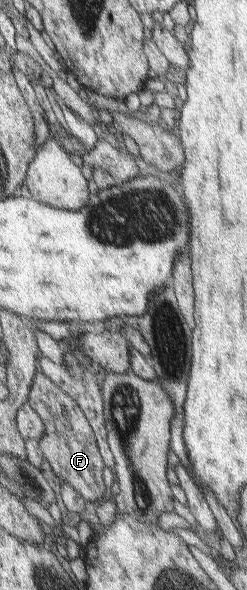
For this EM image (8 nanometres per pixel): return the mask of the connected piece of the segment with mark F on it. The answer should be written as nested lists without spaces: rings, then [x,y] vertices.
[[[44,368],[36,374],[32,382],[28,402],[40,414],[44,422],[45,434],[38,443],[53,472],[60,480],[73,487],[86,501],[94,504],[105,502],[109,497],[109,491],[104,482],[105,461],[94,430],[80,404],[56,382],[53,382]]]

